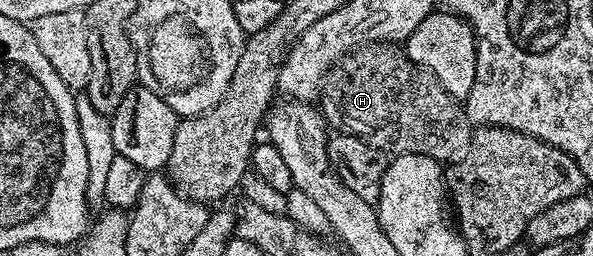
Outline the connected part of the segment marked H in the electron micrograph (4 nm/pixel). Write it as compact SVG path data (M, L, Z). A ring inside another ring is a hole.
M392 42L363 46L340 59L339 68L330 70L325 78L319 109L326 123L336 133L353 134L362 138L367 144L379 148L386 156L418 154L431 156L442 164L452 164L467 156L475 133L473 123L465 114L464 105L451 97L447 88L443 88L443 84L439 84L439 80L435 80L431 72L416 66L405 55L404 49Z

